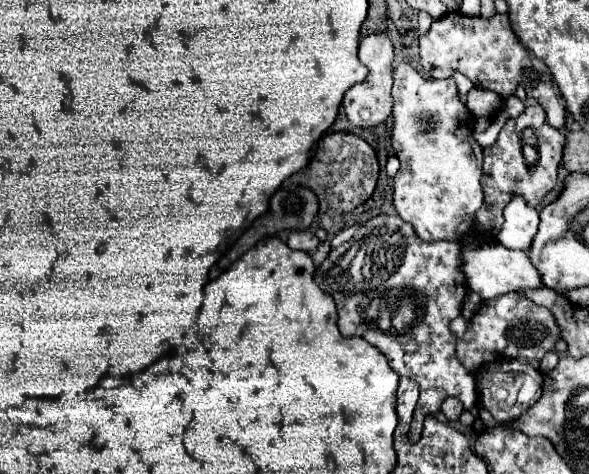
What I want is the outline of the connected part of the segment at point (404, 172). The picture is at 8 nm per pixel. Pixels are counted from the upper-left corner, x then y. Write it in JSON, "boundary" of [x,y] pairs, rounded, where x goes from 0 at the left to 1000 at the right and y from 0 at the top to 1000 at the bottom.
{"boundary":[[[684,131],[667,152],[671,177],[667,177],[667,316],[671,329],[681,338],[681,359],[671,371],[671,405],[667,405],[667,430],[674,439],[674,451],[694,468],[708,498],[722,511],[739,506],[776,506],[783,511],[796,481],[803,477],[803,456],[820,430],[820,401],[817,401],[817,312],[803,304],[800,274],[806,262],[806,249],[796,241],[789,219],[779,211],[776,181],[766,165],[759,169],[722,169],[708,156],[705,143],[698,143],[691,131]]]}

